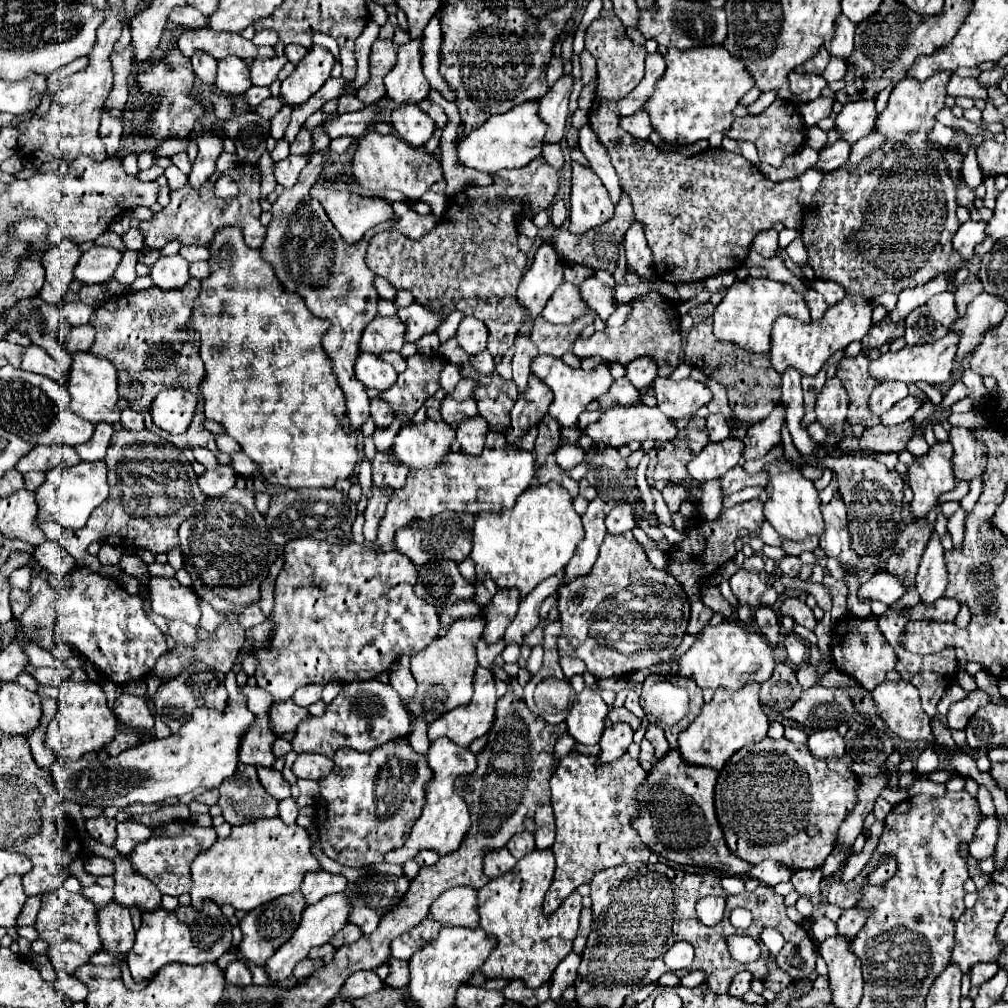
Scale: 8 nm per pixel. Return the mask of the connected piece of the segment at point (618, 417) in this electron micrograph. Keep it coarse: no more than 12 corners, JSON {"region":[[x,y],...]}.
{"region":[[611,407],[583,429],[593,439],[567,475],[581,481],[597,443],[671,441],[677,429],[657,407]]}

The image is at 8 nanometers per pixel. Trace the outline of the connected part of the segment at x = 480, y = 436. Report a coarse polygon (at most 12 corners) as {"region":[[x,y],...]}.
{"region":[[483,417],[457,429],[461,453],[481,455],[487,431]]}

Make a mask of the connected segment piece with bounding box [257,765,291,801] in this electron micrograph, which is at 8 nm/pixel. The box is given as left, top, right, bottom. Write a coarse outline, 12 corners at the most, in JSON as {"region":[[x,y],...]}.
{"region":[[257,765],[259,781],[269,795],[283,801],[291,795],[281,771]]}

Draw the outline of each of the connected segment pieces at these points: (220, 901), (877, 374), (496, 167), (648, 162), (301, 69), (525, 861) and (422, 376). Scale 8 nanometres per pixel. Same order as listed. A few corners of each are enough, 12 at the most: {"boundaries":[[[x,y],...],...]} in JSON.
{"boundaries":[[[231,827],[191,863],[203,899],[251,911],[321,867],[303,827]],[[957,337],[887,351],[871,361],[877,383],[941,385],[949,379]],[[537,103],[491,115],[457,143],[461,165],[497,173],[541,155]],[[615,15],[585,29],[589,125],[659,281],[745,263],[759,231],[801,227],[799,179],[723,149],[659,153],[619,129],[647,51]],[[313,45],[281,83],[283,101],[305,103],[329,79],[335,57]],[[551,849],[479,889],[487,979],[537,989],[573,949],[581,897],[551,917]],[[413,355],[393,389],[381,393],[409,423],[439,389],[443,359]]]}

